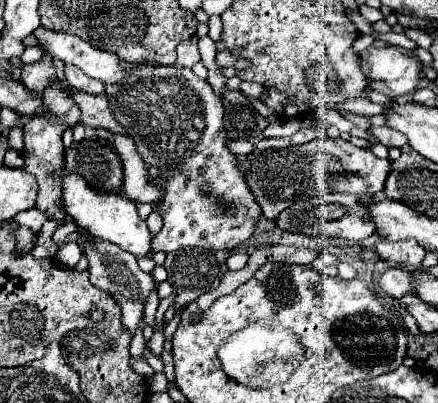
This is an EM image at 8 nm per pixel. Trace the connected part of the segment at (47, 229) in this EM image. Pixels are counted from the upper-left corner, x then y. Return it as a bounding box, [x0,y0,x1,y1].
[33,220,62,257]

